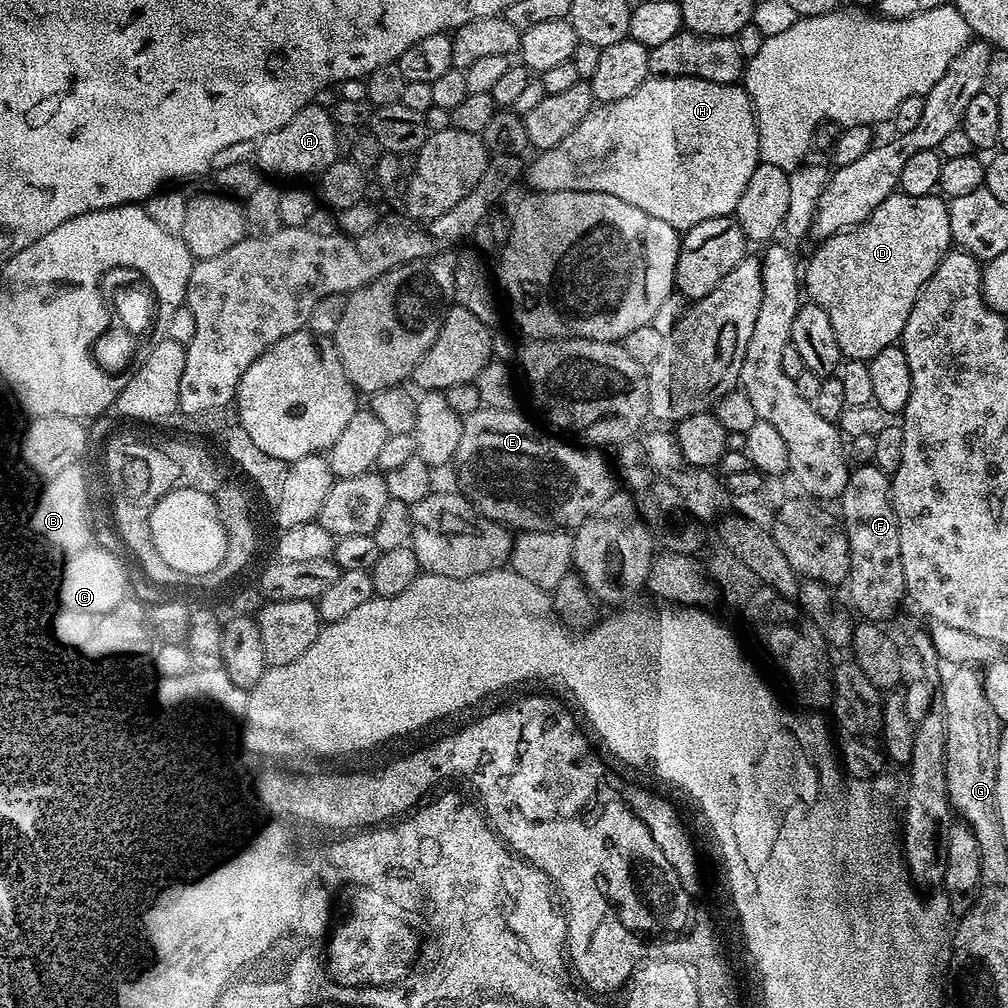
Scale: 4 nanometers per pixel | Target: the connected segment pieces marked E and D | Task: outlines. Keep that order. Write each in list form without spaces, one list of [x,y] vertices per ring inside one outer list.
[[[481,406],[462,420],[461,437],[458,438],[454,459],[458,492],[485,518],[495,520],[512,530],[575,530],[588,517],[593,516],[598,506],[602,506],[618,492],[617,473],[600,453],[603,451],[576,444],[567,444],[566,441],[535,428],[520,410],[508,411]]]
[[[897,190],[888,196],[855,228],[839,232],[819,243],[816,253],[806,260],[802,272],[802,284],[813,292],[817,301],[831,306],[842,321],[849,353],[871,361],[886,346],[897,343],[904,335],[904,327],[918,302],[920,292],[928,284],[934,270],[944,261],[953,247],[952,226],[945,197],[911,196]]]

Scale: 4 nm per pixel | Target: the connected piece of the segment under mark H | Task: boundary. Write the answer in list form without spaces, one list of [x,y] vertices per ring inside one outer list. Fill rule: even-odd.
[[[657,76],[644,81],[634,94],[626,94],[626,98],[618,98],[601,103],[593,107],[592,112],[578,127],[562,142],[558,142],[553,148],[545,148],[536,157],[532,164],[526,168],[526,184],[533,193],[537,192],[561,192],[562,190],[583,190],[586,192],[610,192],[615,196],[621,196],[624,200],[631,200],[633,204],[639,204],[641,208],[652,212],[656,216],[671,218],[677,229],[687,230],[693,228],[698,222],[706,222],[706,218],[718,218],[719,216],[733,215],[742,198],[742,190],[746,190],[746,182],[750,182],[750,174],[762,162],[760,154],[760,125],[756,123],[756,109],[751,96],[748,95],[747,87],[739,83],[719,84],[714,80],[701,80],[699,76]]]

